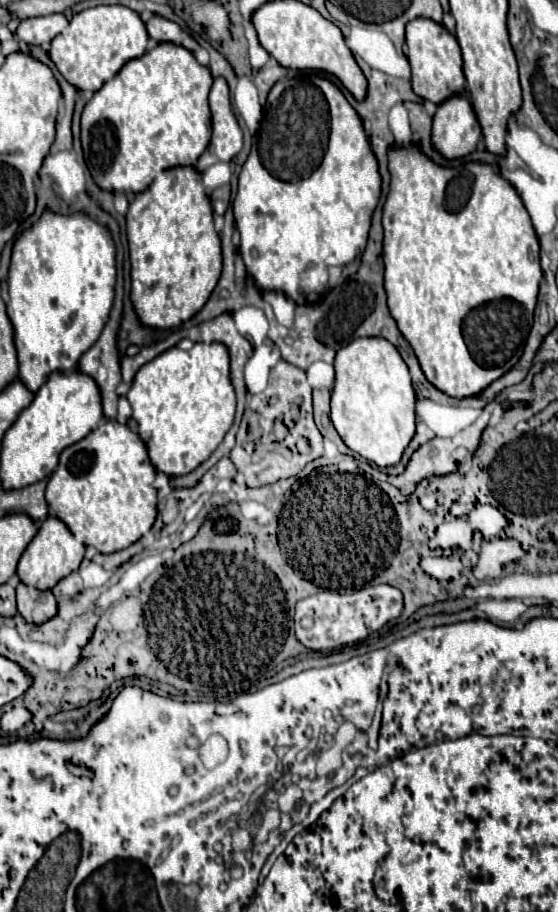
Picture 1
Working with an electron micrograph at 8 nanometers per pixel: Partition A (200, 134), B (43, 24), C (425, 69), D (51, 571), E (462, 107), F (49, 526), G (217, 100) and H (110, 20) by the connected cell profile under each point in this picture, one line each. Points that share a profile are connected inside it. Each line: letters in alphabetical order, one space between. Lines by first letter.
A
B
C
D F
E
G
H

